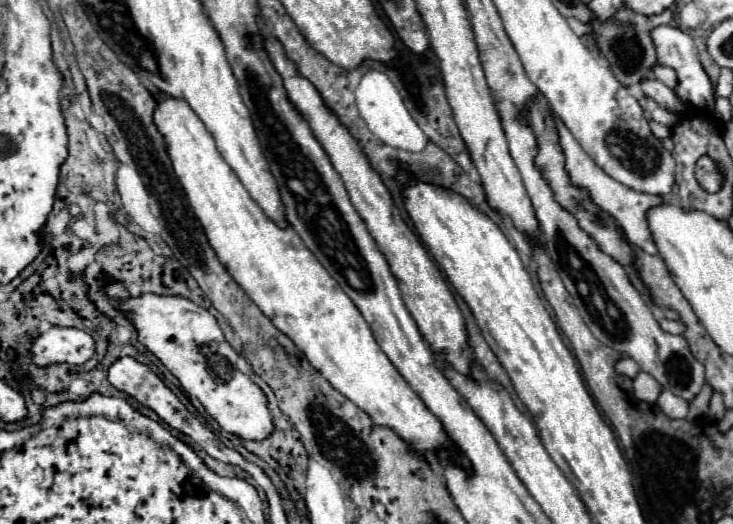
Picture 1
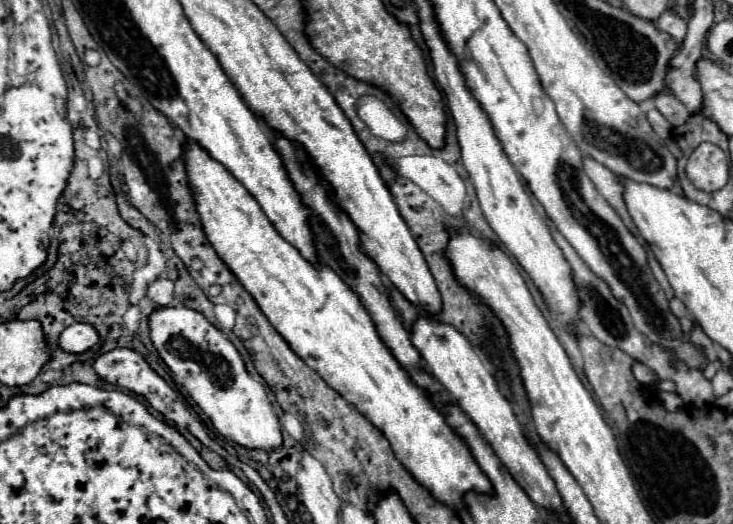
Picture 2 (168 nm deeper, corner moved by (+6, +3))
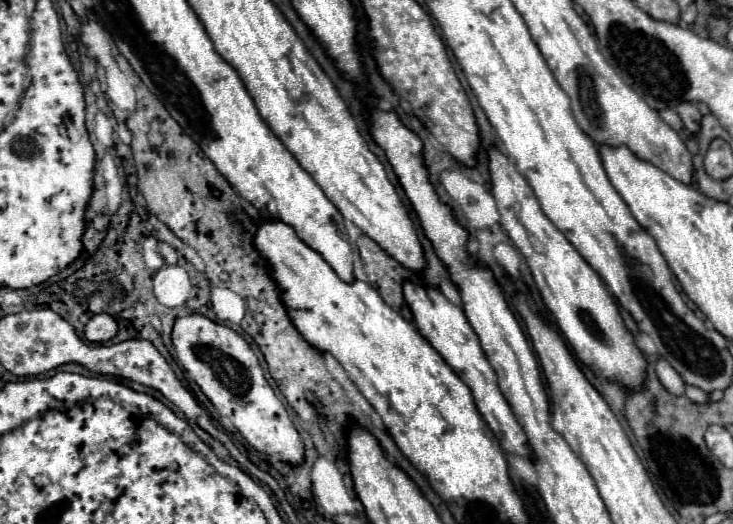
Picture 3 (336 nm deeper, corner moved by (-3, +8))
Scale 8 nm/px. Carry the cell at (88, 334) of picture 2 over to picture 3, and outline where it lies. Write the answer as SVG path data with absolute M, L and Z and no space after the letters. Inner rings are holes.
M99 313L97 317L91 317L91 321L85 325L85 337L93 343L109 341L117 335L117 321L109 317L107 313Z

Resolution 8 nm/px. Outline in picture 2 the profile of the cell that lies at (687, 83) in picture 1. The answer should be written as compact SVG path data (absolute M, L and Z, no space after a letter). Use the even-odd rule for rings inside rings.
M664 12L656 22L654 26L660 30L660 32L666 32L668 36L674 38L676 44L680 44L686 36L686 20L682 20L680 16L672 14L672 12Z

